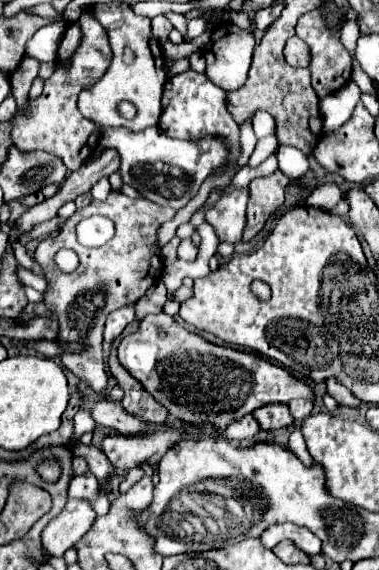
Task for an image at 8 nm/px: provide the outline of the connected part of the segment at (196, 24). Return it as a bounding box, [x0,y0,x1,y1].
[187,18,205,40]

